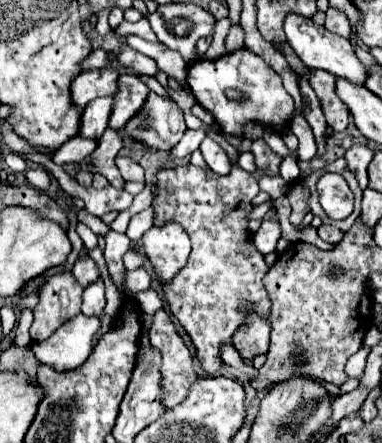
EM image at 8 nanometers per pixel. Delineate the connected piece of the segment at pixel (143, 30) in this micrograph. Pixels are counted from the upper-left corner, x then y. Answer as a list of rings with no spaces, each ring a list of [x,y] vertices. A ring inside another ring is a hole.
[[[143,17],[141,21],[137,23],[127,23],[123,21],[117,29],[115,29],[115,35],[117,37],[125,37],[125,35],[139,35],[141,39],[147,39],[149,43],[159,43],[159,39],[153,35],[153,29],[149,25],[149,21]]]

